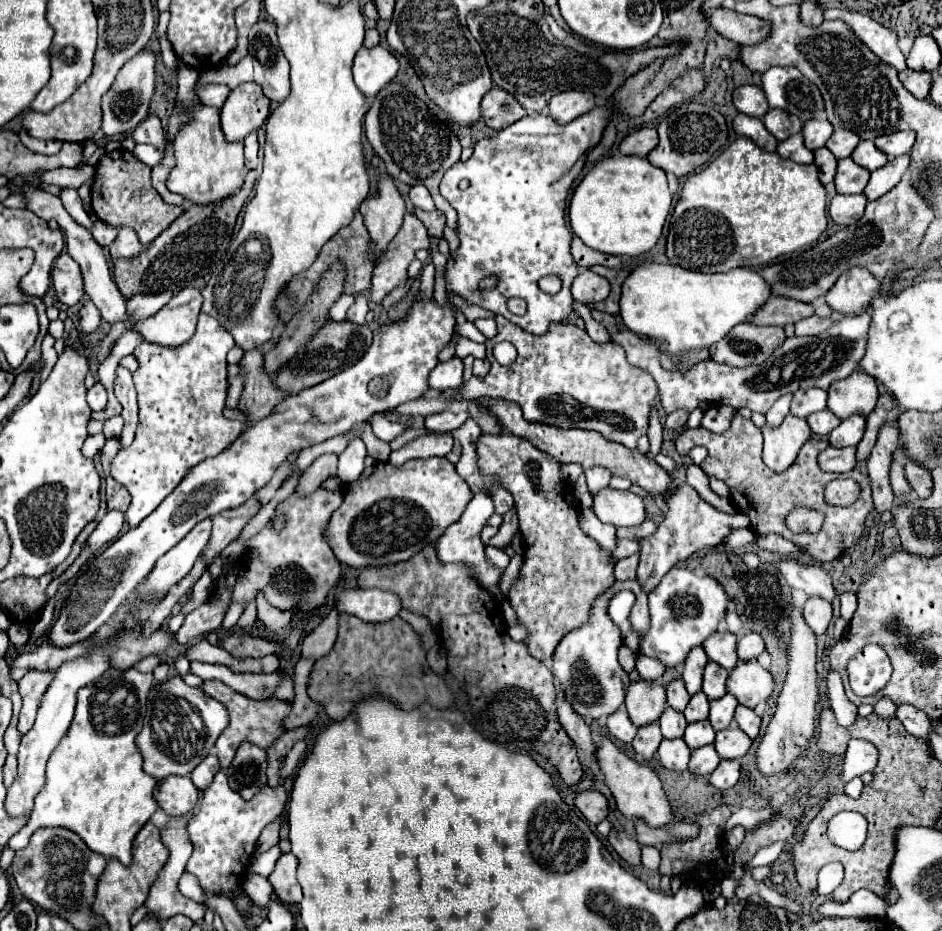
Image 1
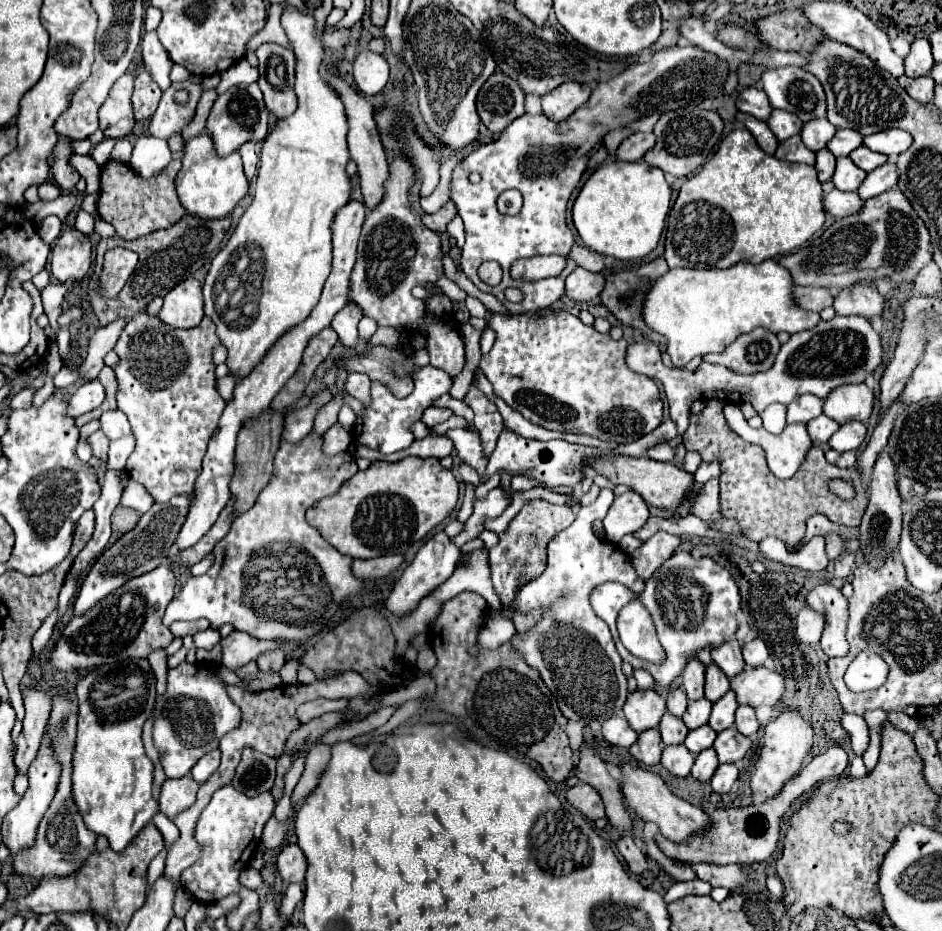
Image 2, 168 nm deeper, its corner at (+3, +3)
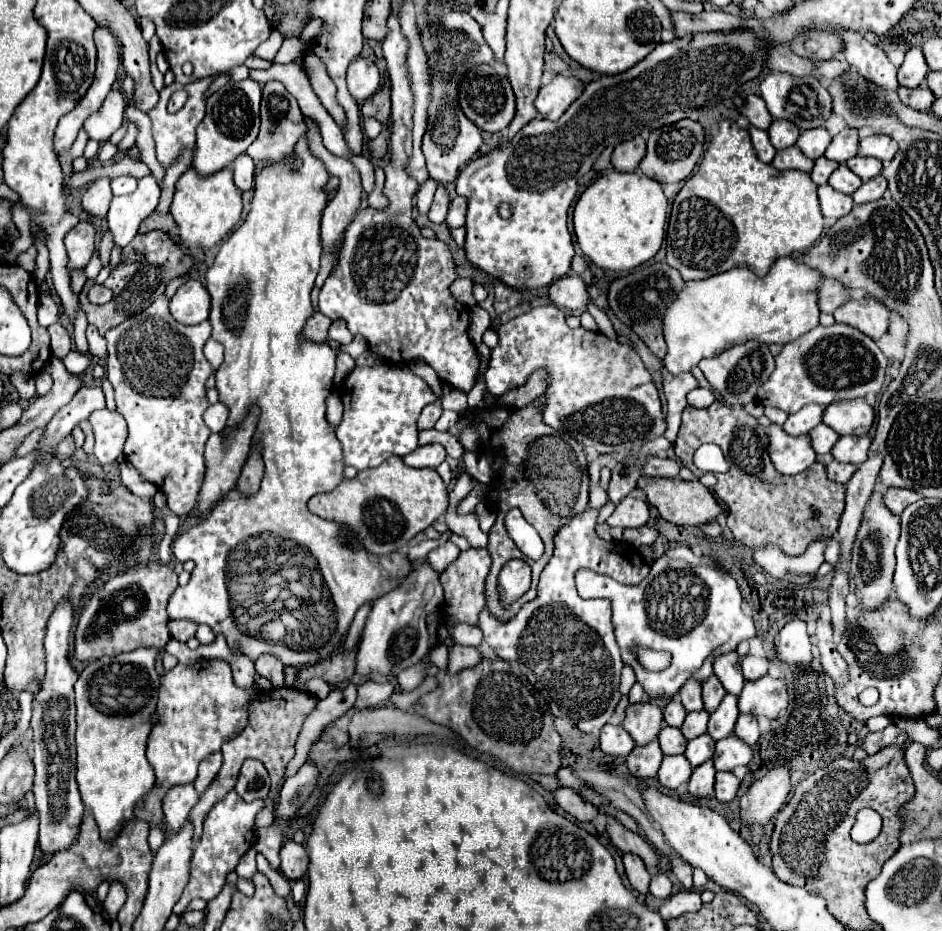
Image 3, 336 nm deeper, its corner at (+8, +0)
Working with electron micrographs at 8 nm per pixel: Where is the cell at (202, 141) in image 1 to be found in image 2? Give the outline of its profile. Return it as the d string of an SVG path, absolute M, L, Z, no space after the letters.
M202 132L198 138L192 138L184 146L182 170L176 176L176 190L180 204L188 214L204 220L220 220L228 218L236 204L248 194L248 178L242 170L242 159L238 152L218 158L212 138L208 132Z

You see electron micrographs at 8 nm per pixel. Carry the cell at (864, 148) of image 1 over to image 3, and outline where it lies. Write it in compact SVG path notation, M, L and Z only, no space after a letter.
M855 155L845 163L855 175L859 175L863 181L869 181L881 173L881 161L865 155Z

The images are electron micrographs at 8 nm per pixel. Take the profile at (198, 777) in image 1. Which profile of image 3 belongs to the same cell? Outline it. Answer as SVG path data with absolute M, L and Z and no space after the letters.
M211 753L207 759L203 759L201 763L199 763L199 773L197 773L197 779L193 781L193 785L195 785L195 789L197 789L197 793L201 795L205 789L207 789L207 785L213 781L213 777L217 775L217 771L219 771L219 767L221 767L221 753Z

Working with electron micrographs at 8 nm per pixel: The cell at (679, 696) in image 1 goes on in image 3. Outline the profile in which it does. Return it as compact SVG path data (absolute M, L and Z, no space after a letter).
M671 699L671 701L667 703L667 707L663 709L663 713L665 713L665 723L671 725L671 727L681 727L681 723L683 723L683 719L685 719L685 715L687 715L687 711L685 711L685 707L681 705L679 699Z

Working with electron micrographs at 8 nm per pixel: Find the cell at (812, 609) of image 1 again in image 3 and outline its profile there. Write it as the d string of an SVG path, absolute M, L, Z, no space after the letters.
M795 619L789 621L781 633L779 633L779 643L777 643L777 655L793 665L809 663L811 661L811 641L807 635L805 621Z

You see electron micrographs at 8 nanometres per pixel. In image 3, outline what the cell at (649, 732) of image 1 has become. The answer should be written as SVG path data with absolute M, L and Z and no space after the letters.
M651 741L647 745L637 745L631 755L627 757L627 767L631 771L631 775L635 777L655 777L657 769L661 765L661 747L657 741Z

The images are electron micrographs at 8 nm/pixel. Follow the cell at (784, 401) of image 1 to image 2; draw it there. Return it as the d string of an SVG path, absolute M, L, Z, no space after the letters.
M770 404L760 416L764 420L764 428L772 434L780 434L780 430L784 430L786 426L786 406L784 404Z

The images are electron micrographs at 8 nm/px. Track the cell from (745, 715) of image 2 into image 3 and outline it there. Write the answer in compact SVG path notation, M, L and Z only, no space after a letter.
M739 715L733 733L735 733L737 737L741 737L747 745L755 745L757 739L759 739L757 717L755 717L755 715Z

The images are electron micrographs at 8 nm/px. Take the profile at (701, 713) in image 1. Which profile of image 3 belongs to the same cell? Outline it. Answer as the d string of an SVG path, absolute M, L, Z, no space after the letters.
M705 709L691 711L691 713L687 713L687 717L681 725L681 733L685 735L685 739L695 739L707 731L707 721L709 721L709 713Z

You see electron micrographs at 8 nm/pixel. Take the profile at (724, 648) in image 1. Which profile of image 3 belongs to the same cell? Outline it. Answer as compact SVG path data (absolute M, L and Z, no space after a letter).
M735 651L727 653L727 655L719 655L713 663L713 671L719 677L719 681L723 683L725 691L731 695L739 695L745 683L745 677L741 673L739 667L739 655Z

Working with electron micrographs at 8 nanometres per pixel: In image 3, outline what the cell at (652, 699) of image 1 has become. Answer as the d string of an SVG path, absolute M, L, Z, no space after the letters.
M649 701L631 703L625 711L623 729L633 737L637 745L655 741L661 725L663 725L663 711Z

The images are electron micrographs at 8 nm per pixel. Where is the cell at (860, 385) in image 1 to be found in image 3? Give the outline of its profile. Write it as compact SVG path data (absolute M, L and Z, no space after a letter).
M865 399L837 401L827 405L823 423L833 427L839 435L867 435L875 421L875 411Z

